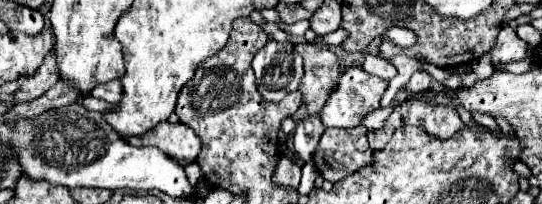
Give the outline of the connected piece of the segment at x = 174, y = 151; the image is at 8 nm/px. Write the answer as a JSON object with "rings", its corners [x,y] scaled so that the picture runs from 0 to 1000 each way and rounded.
{"rings":[[[303,593],[299,613],[288,613],[280,642],[258,672],[236,672],[232,691],[255,721],[292,721],[321,789],[347,789],[347,799],[362,789],[365,750],[373,740],[369,672],[351,623],[336,603],[317,613],[310,593]]]}

